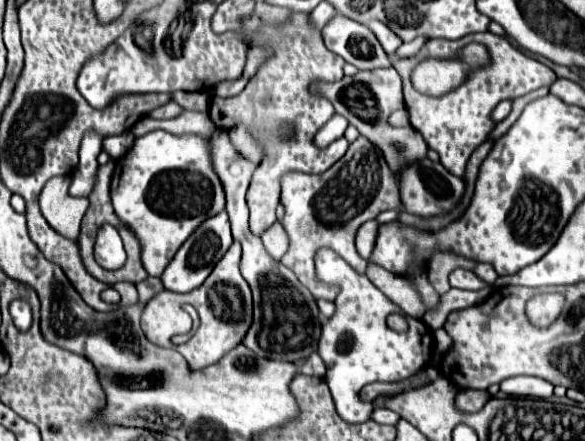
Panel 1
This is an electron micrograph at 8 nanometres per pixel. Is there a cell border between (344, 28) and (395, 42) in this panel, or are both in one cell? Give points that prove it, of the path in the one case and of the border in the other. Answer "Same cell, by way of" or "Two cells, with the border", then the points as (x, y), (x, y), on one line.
Two cells, with the border (367, 25), (374, 32), (374, 35), (376, 35), (376, 37), (378, 38), (380, 45), (382, 45), (384, 51), (389, 55), (389, 58), (392, 59)

